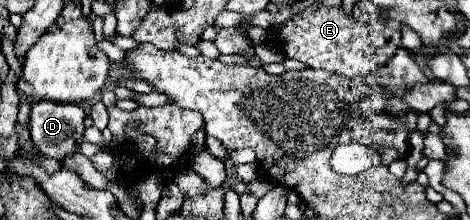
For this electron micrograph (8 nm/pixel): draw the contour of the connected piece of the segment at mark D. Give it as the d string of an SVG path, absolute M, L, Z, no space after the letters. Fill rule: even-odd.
M38 100L32 104L30 112L30 136L34 146L40 150L42 156L62 160L66 154L74 152L76 146L80 146L82 134L84 134L84 110L78 104L66 104L66 102L50 102L50 100Z

